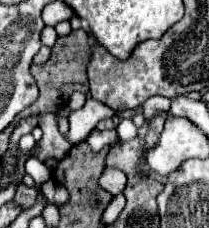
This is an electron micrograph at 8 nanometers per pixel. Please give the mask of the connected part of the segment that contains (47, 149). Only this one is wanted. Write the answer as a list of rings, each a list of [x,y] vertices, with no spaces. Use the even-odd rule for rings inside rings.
[[[41,114],[39,116],[39,127],[43,131],[43,136],[40,142],[37,142],[33,156],[43,162],[47,158],[63,159],[72,145],[59,132],[56,114]]]

